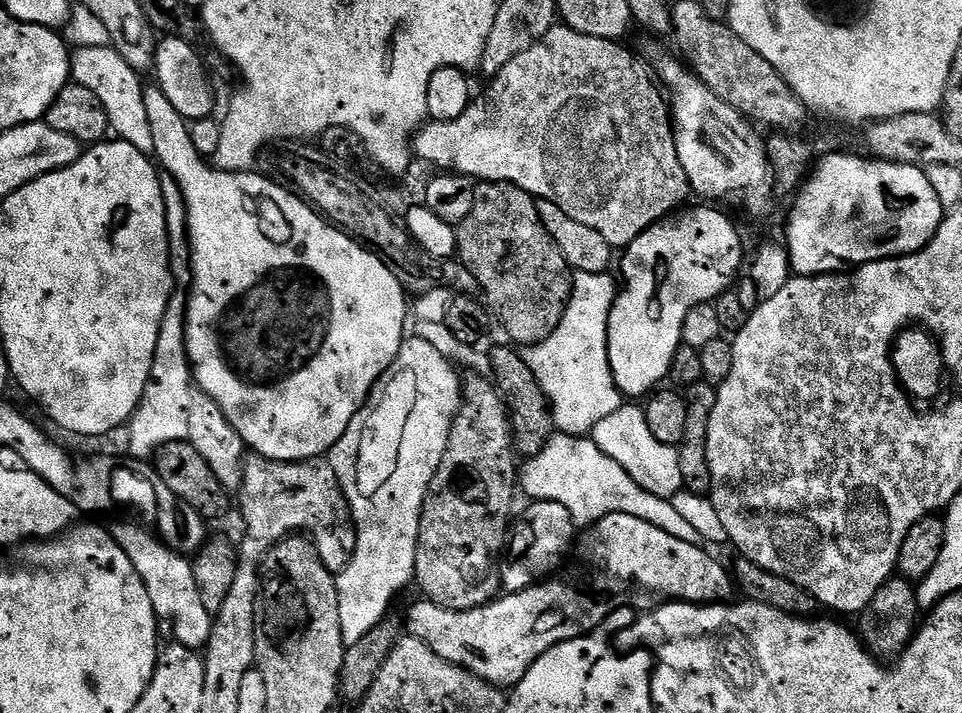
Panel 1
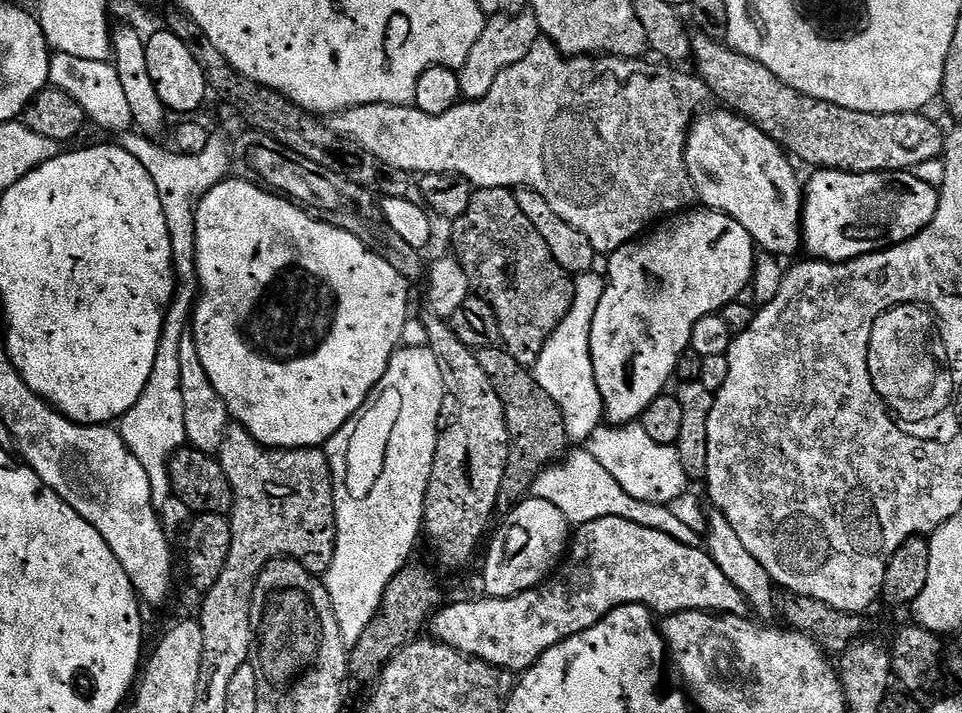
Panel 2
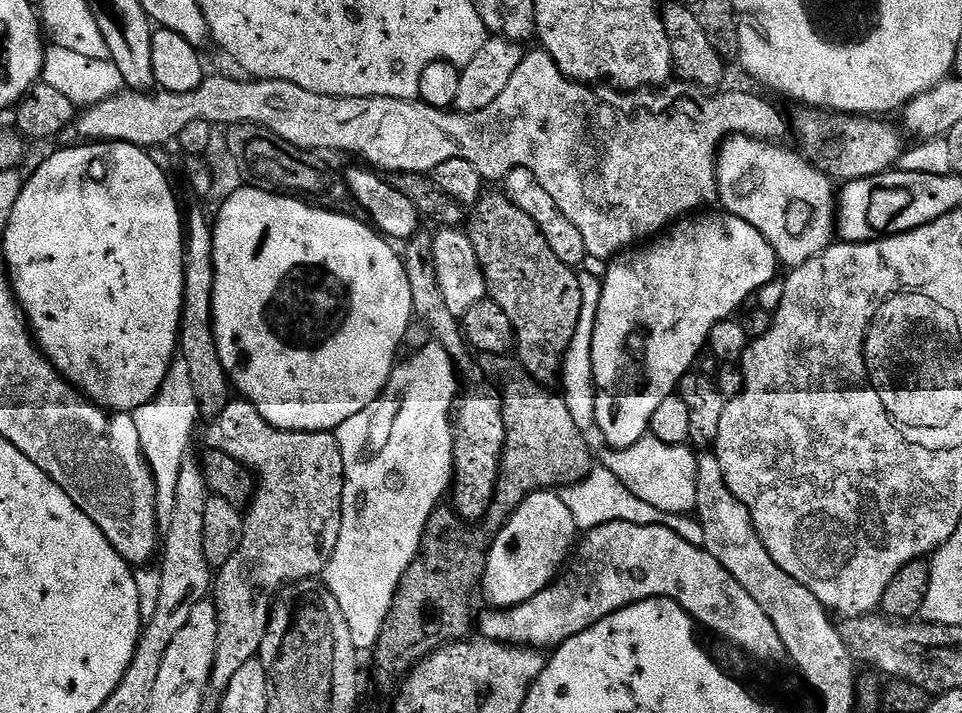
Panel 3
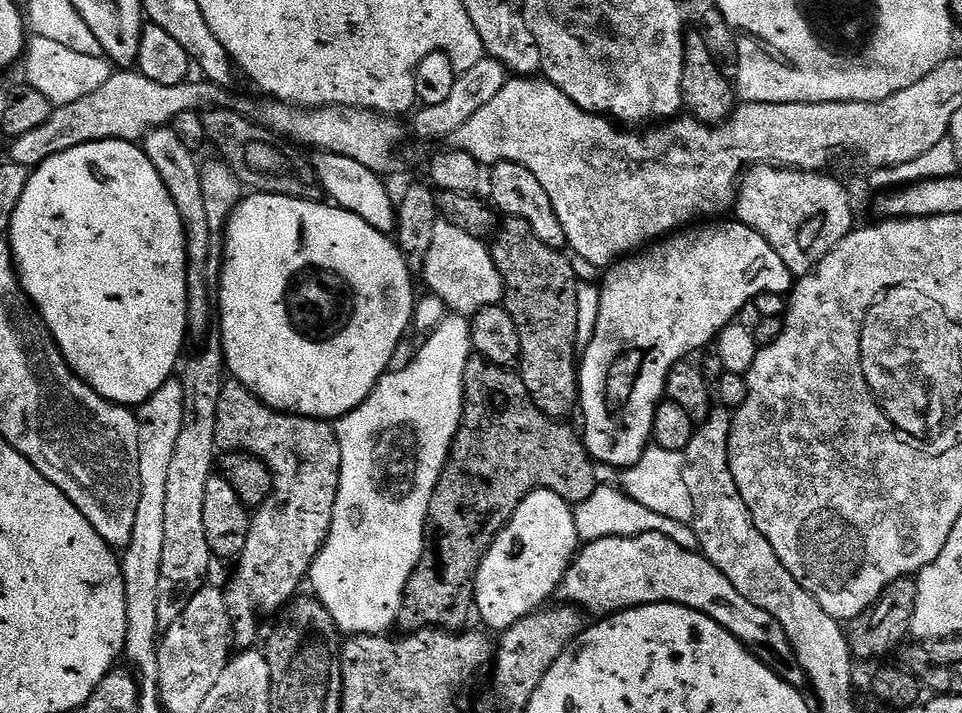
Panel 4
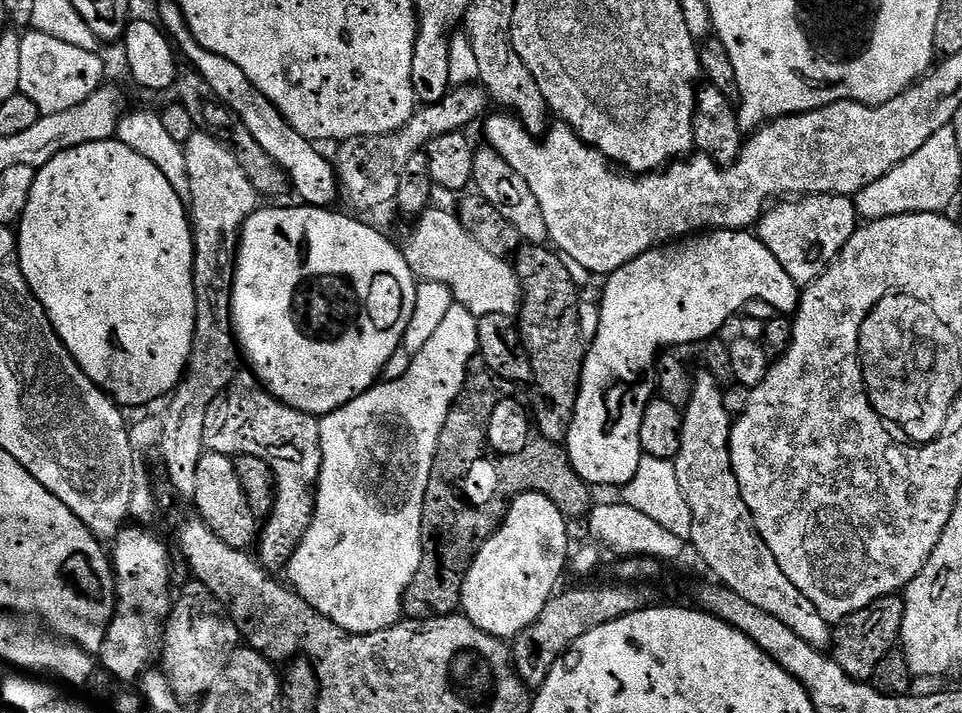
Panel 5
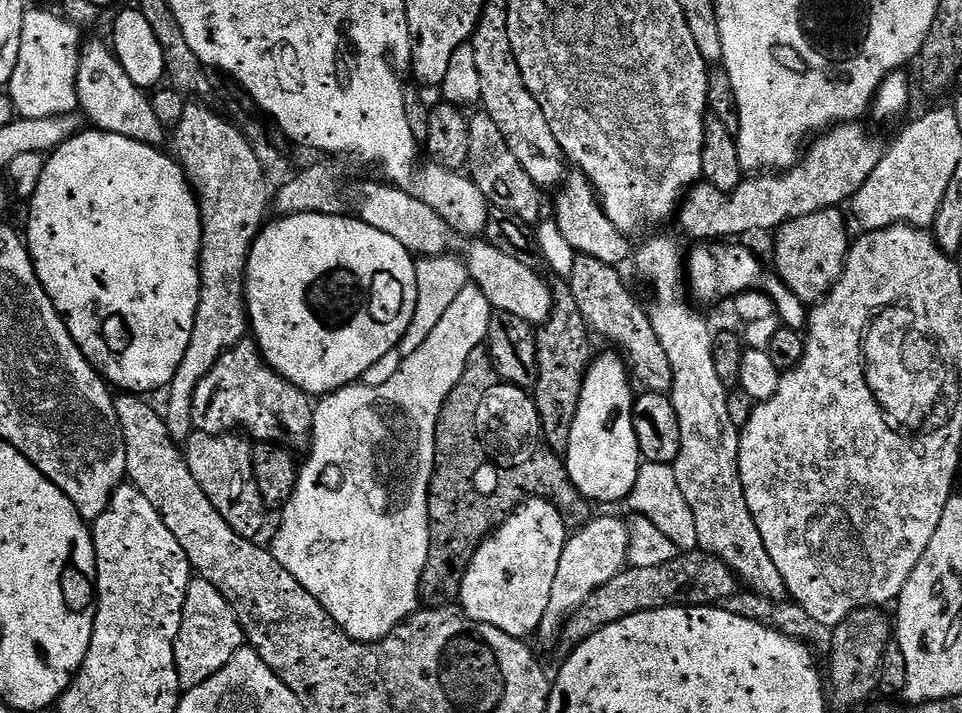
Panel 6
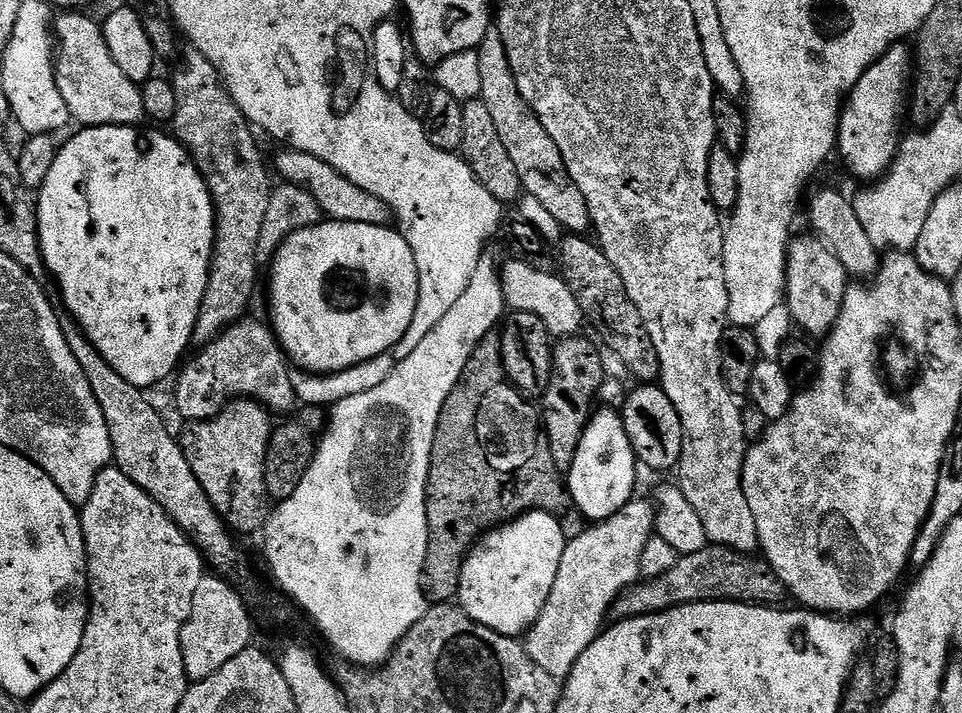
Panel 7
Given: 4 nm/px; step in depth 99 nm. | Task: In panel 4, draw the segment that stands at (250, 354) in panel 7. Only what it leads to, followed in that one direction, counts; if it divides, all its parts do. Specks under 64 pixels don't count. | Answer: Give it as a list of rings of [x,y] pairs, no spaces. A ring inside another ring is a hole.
[[[233,379],[225,383],[218,398],[216,447],[257,456],[272,473],[272,492],[268,495],[268,501],[255,509],[251,517],[252,525],[246,538],[246,546],[235,561],[236,573],[224,592],[232,619],[232,639],[235,647],[248,650],[260,636],[260,616],[267,612],[276,612],[280,607],[283,609],[301,591],[300,583],[309,579],[314,558],[324,548],[330,534],[334,502],[338,494],[342,454],[336,429],[329,421],[315,420],[309,416],[293,416],[290,412],[276,412],[263,404],[249,388]]]

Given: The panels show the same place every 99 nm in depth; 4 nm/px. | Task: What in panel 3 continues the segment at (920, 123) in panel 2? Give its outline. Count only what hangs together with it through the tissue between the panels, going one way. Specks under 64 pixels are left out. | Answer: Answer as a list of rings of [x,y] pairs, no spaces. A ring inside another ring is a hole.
[[[800,106],[797,109],[790,116],[790,128],[794,136],[796,132],[799,151],[809,164],[813,164],[833,182],[861,180],[895,169],[900,163],[900,156],[906,151],[901,129],[897,125],[896,129],[894,125],[887,124],[884,121],[887,119],[811,106]]]

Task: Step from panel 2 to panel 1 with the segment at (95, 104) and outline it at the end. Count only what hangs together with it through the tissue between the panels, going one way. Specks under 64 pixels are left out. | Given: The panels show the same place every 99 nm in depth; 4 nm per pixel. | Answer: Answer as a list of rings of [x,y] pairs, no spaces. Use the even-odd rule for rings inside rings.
[[[111,46],[77,47],[71,53],[71,57],[71,79],[75,83],[86,86],[86,90],[92,91],[98,98],[98,102],[102,102],[108,115],[111,131],[119,139],[130,142],[130,146],[134,146],[140,152],[151,153],[150,122],[146,116],[146,102],[144,101],[145,85],[140,84],[141,77],[124,61],[122,54],[118,54]]]

